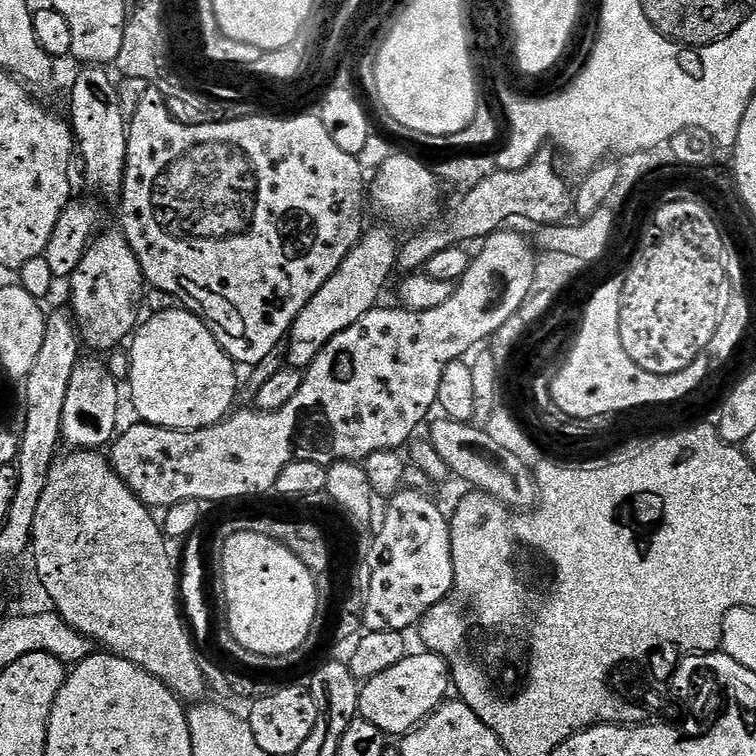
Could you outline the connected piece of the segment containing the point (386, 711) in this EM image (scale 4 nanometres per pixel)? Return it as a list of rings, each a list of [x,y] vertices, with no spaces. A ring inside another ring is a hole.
[[[420,650],[417,656],[409,654],[402,662],[398,662],[398,666],[390,666],[390,670],[382,670],[382,674],[363,681],[358,712],[363,719],[374,722],[374,726],[378,726],[378,730],[382,730],[385,737],[403,738],[438,705],[443,704],[449,692],[448,661],[433,652]]]

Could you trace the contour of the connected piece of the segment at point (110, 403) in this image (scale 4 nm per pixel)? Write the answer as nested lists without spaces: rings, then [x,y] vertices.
[[[82,358],[70,376],[62,414],[61,439],[72,450],[97,451],[107,447],[117,435],[120,414],[120,382],[116,380],[103,360]]]

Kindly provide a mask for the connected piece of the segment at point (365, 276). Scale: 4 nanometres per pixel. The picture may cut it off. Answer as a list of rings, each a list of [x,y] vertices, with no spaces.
[[[369,227],[360,240],[346,254],[342,266],[302,306],[302,314],[298,314],[296,321],[292,323],[292,329],[288,331],[286,343],[288,346],[287,363],[293,368],[308,369],[318,358],[318,354],[328,345],[342,330],[354,326],[367,312],[372,311],[381,303],[380,295],[388,284],[388,279],[394,276],[396,258],[398,255],[398,240],[388,228]]]

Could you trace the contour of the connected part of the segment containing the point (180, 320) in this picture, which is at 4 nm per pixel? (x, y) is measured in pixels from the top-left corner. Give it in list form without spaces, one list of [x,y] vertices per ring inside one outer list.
[[[177,306],[166,310],[165,312],[154,312],[146,323],[141,323],[137,327],[134,335],[131,337],[130,355],[132,365],[129,368],[129,376],[126,381],[127,387],[132,387],[132,404],[136,407],[136,412],[141,421],[145,424],[153,424],[159,428],[169,428],[175,432],[193,432],[199,428],[209,428],[215,424],[220,423],[221,420],[225,419],[233,411],[236,403],[236,387],[238,383],[238,365],[236,361],[230,359],[227,354],[222,350],[222,346],[214,338],[214,334],[204,325],[203,320],[199,316],[188,311],[183,306]]]

